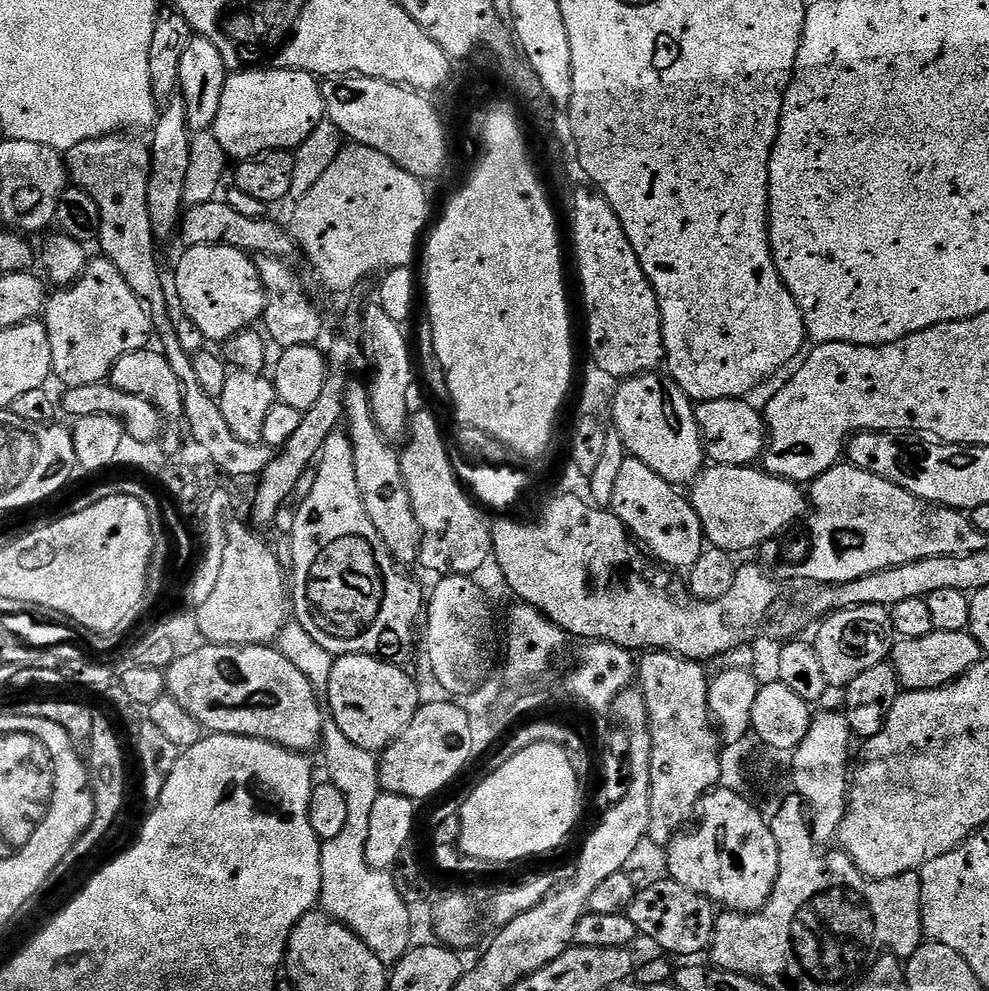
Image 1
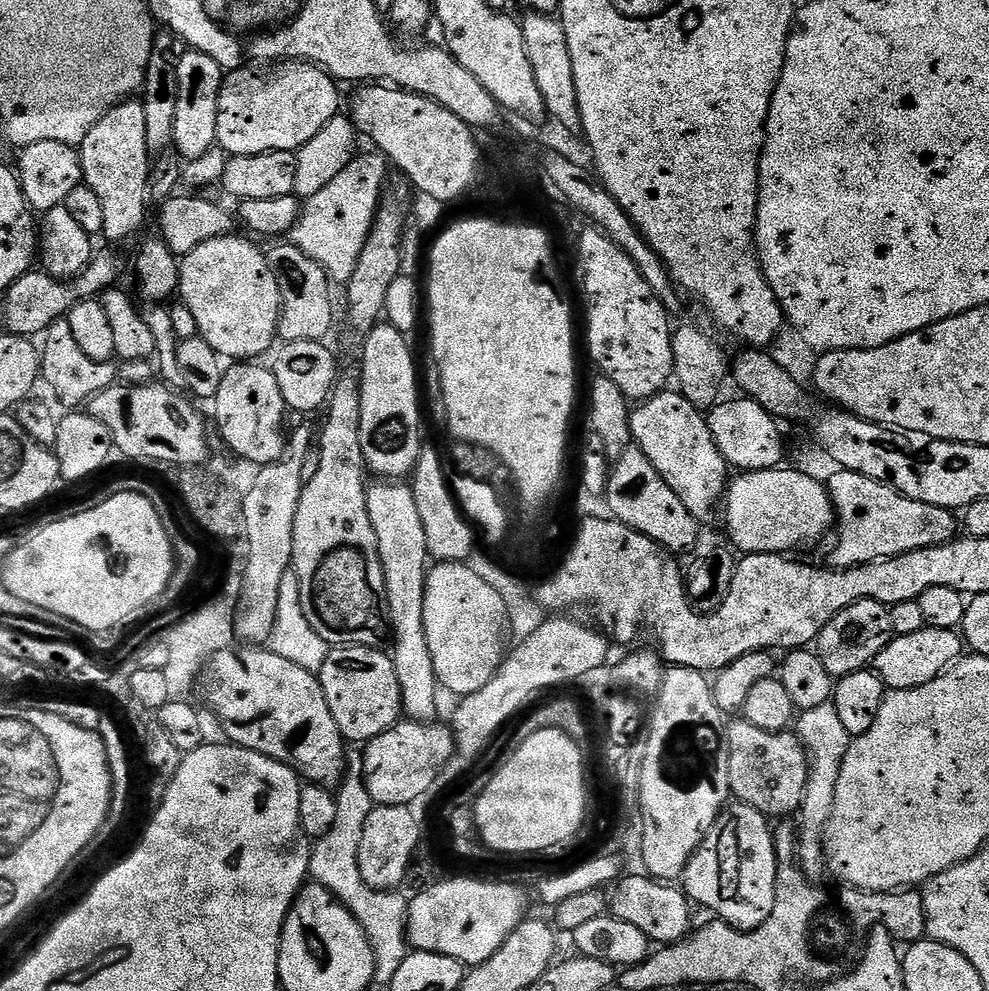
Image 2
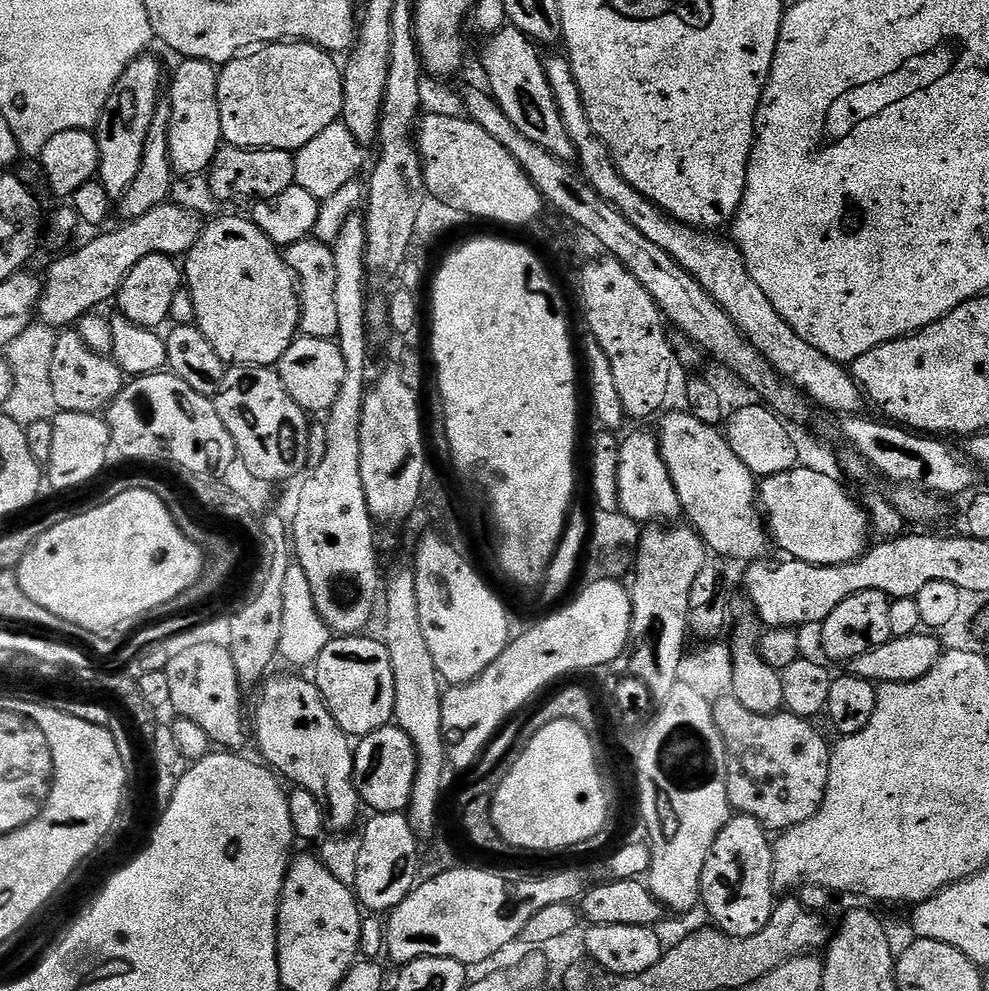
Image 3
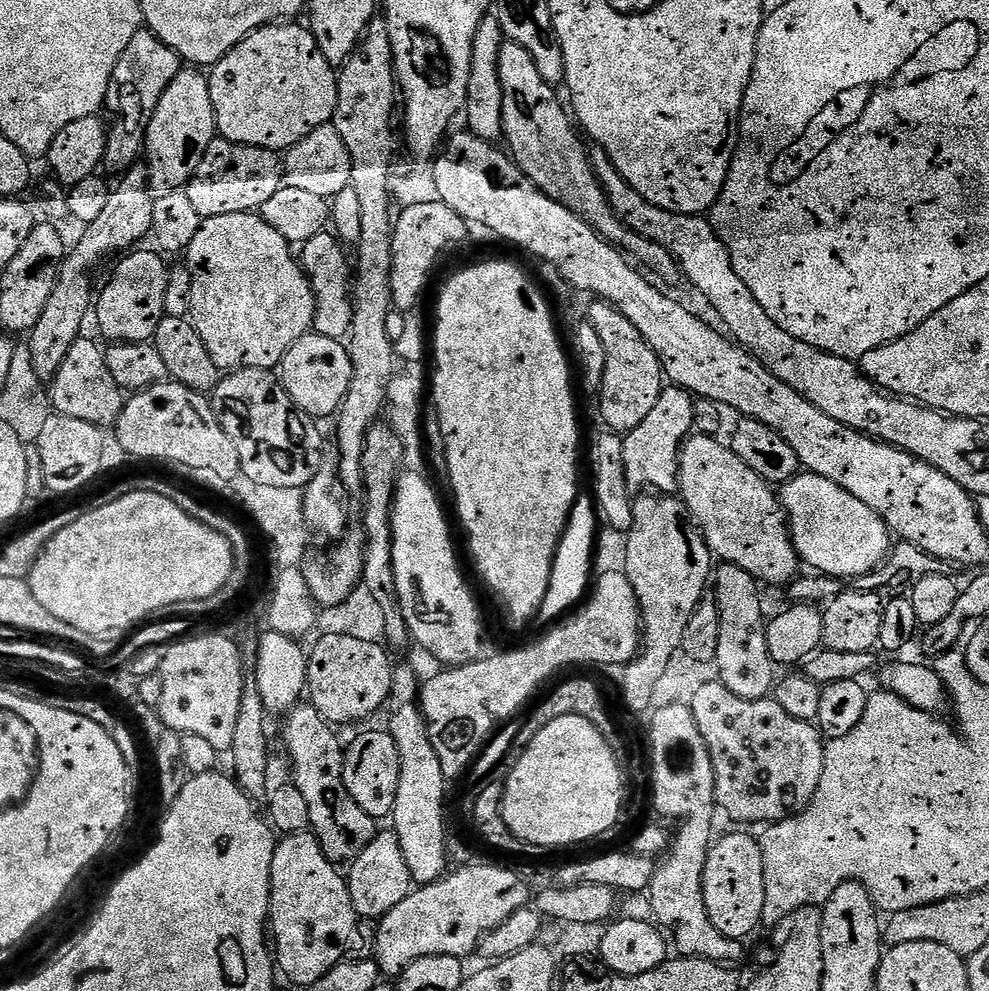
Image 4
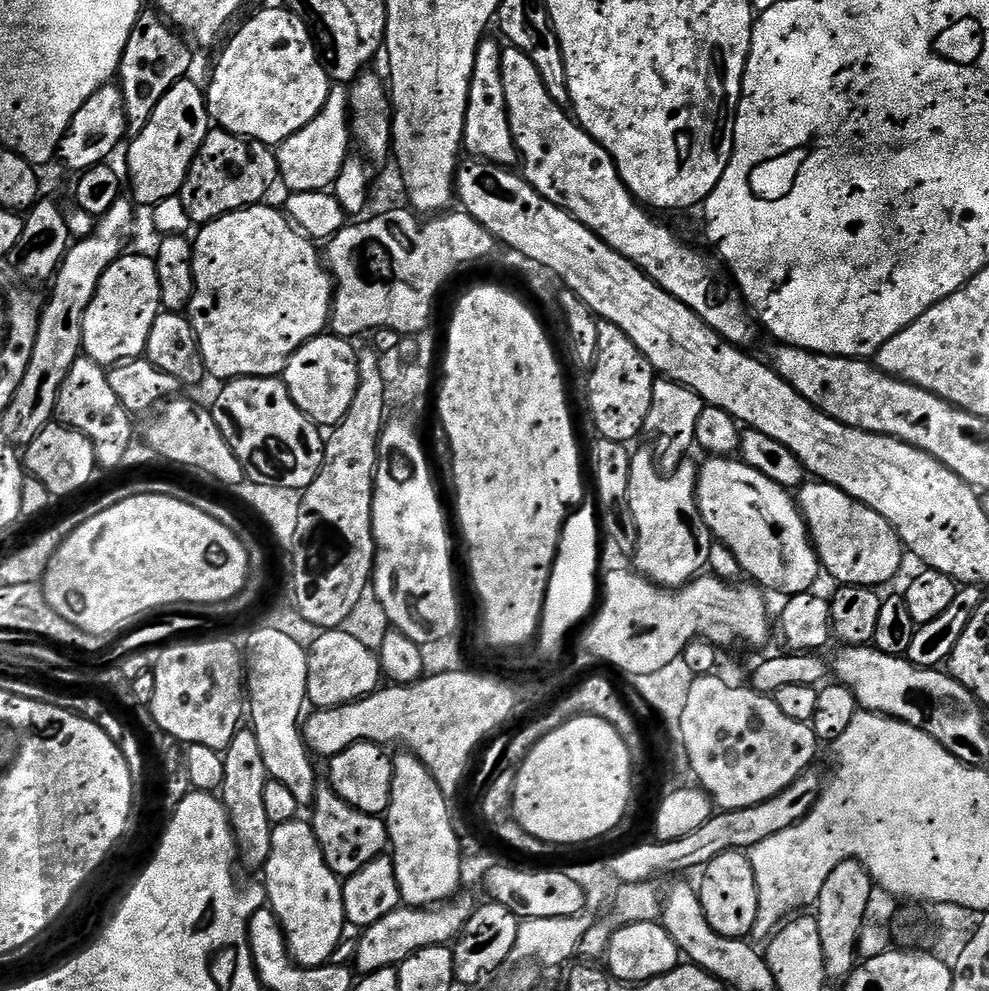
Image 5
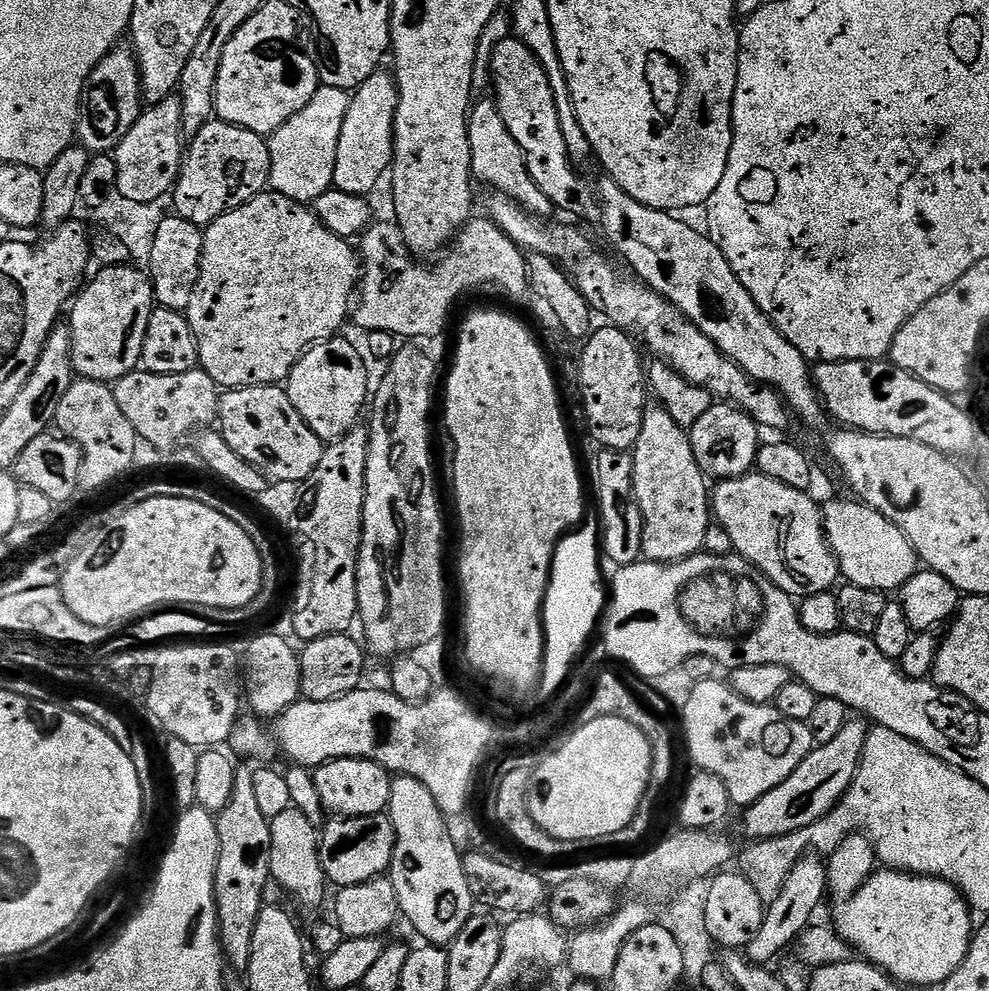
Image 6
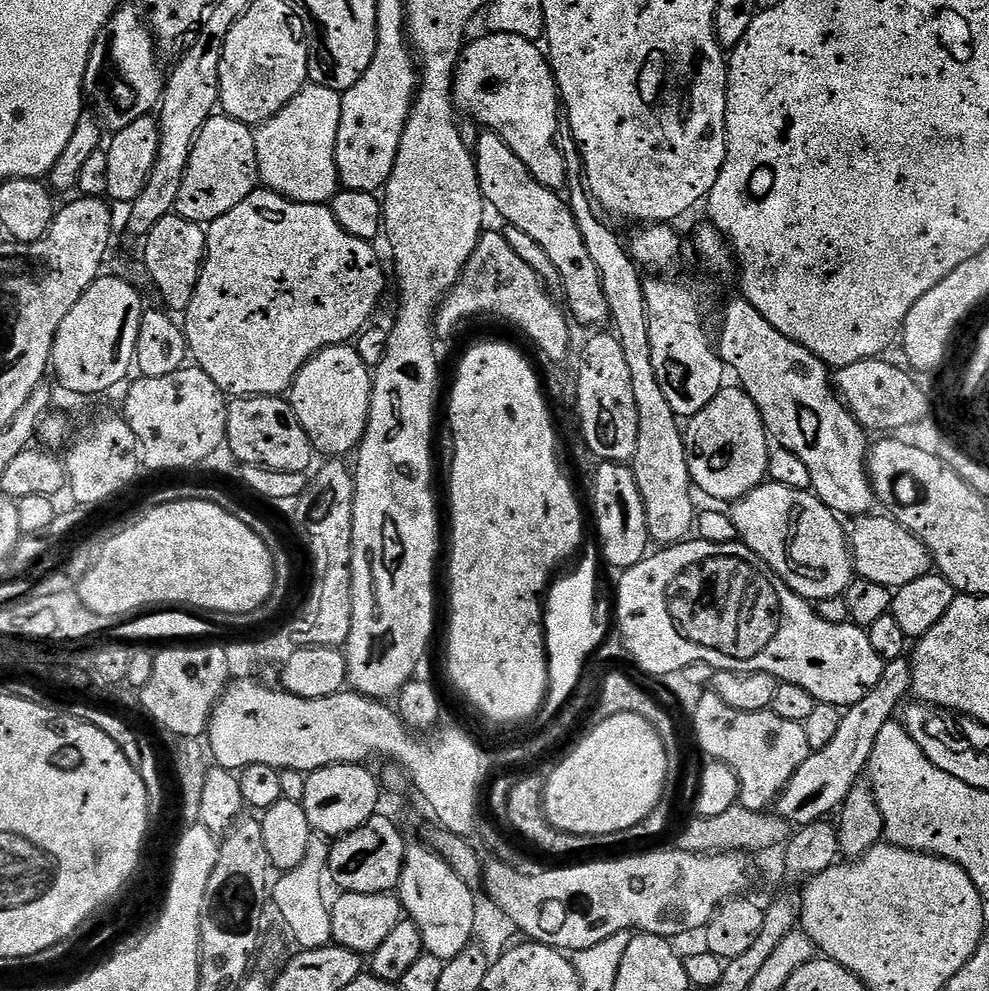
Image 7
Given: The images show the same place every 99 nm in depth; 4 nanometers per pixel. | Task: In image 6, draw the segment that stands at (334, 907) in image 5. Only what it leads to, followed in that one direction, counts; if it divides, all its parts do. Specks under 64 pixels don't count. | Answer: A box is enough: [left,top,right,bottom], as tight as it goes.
[270,808,326,908]

